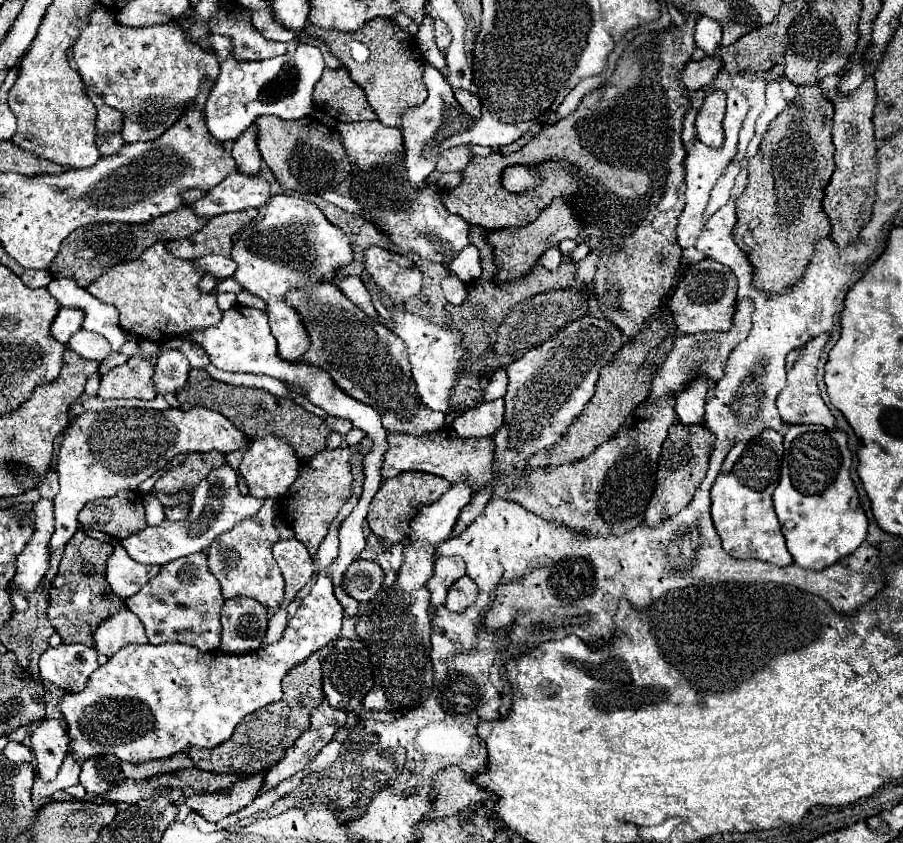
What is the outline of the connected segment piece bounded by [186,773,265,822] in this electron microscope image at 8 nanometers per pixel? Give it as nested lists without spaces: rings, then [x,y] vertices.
[[[265,773],[250,774],[246,778],[240,778],[236,786],[228,786],[228,790],[218,790],[214,794],[204,794],[204,796],[192,796],[186,800],[186,804],[198,814],[202,814],[208,822],[218,822],[228,814],[252,804],[260,796],[259,791],[264,778]]]

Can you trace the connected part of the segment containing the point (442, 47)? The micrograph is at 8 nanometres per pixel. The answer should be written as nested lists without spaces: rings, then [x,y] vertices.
[[[436,18],[436,20],[434,20],[434,28],[436,28],[436,44],[438,44],[438,50],[444,54],[444,52],[448,50],[450,42],[452,42],[450,30],[448,30],[448,26],[446,26],[440,18]]]

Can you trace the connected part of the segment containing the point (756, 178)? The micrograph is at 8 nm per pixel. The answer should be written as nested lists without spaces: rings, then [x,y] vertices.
[[[816,82],[816,86],[798,86],[796,98],[794,98],[792,102],[788,102],[788,106],[778,114],[776,120],[770,122],[768,132],[766,132],[764,138],[762,138],[762,144],[760,144],[758,154],[748,162],[748,186],[746,186],[744,194],[736,200],[738,224],[736,224],[736,230],[734,230],[734,238],[736,238],[738,246],[748,254],[748,258],[750,258],[750,262],[752,262],[752,266],[754,266],[756,286],[760,286],[762,290],[766,290],[768,294],[776,294],[776,292],[780,292],[782,288],[792,286],[792,284],[796,284],[796,282],[800,280],[800,276],[804,274],[804,268],[806,268],[806,264],[808,264],[808,258],[810,258],[812,252],[814,252],[814,242],[816,242],[818,238],[828,236],[828,234],[830,234],[830,228],[832,228],[830,218],[828,218],[828,214],[824,212],[822,200],[824,200],[824,190],[826,190],[826,186],[828,186],[828,182],[830,182],[830,178],[832,178],[832,174],[834,174],[834,158],[832,158],[832,156],[834,156],[834,154],[832,154],[832,110],[834,110],[834,104],[832,104],[832,102],[824,102],[824,94],[828,94],[828,92],[820,86],[820,82]]]

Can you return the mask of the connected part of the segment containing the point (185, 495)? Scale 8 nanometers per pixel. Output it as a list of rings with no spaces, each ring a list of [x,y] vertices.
[[[194,452],[188,454],[186,462],[168,474],[164,474],[160,480],[156,480],[152,494],[166,506],[178,506],[178,504],[190,504],[192,502],[192,488],[206,478],[206,474],[226,462],[224,454],[220,452]]]

